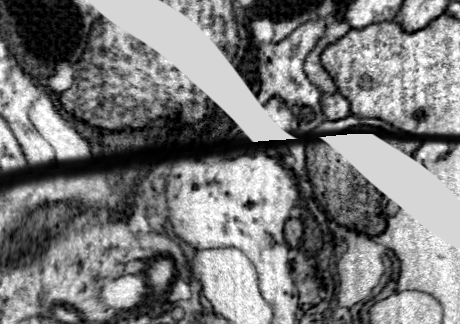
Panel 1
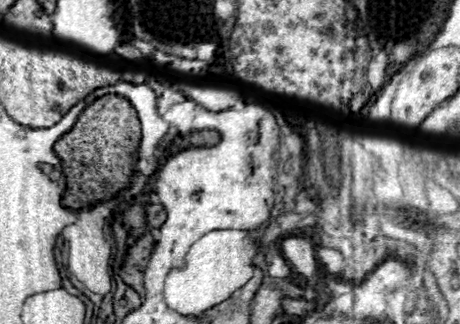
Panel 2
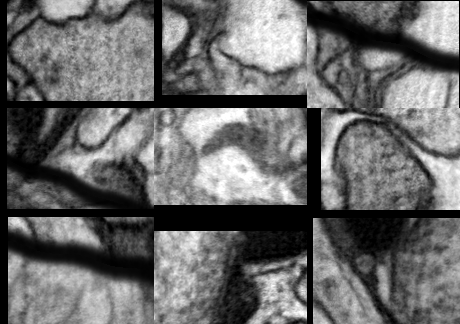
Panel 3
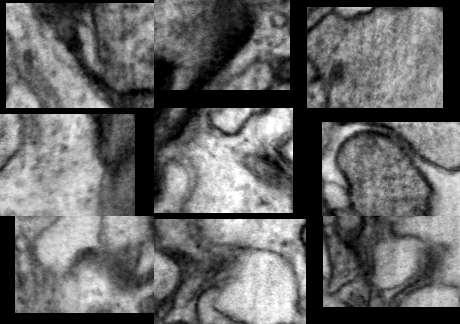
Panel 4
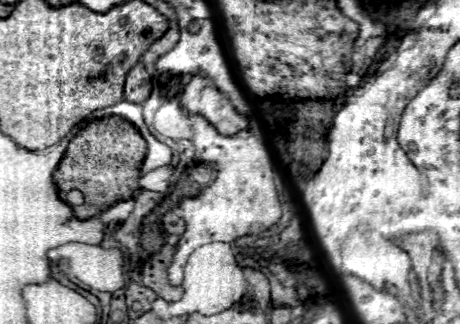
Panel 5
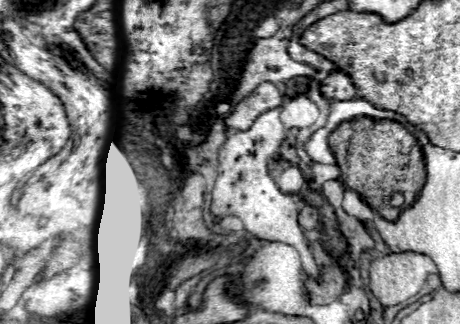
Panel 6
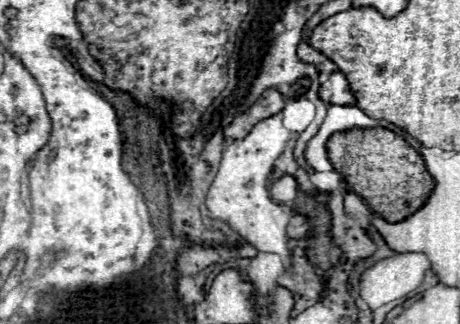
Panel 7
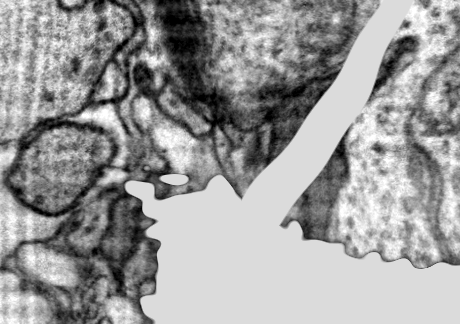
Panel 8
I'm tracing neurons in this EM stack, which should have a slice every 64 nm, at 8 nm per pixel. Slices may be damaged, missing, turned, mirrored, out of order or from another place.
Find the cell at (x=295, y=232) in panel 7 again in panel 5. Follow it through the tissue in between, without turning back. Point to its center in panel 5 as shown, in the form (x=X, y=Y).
(x=172, y=225)

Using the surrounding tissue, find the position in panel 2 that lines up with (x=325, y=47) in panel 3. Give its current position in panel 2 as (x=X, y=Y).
(x=138, y=282)

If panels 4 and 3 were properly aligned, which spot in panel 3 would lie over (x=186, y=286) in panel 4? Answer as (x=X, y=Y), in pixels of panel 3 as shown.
(x=197, y=36)

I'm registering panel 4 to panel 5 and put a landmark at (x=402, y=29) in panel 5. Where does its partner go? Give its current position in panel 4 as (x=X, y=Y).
(x=58, y=16)

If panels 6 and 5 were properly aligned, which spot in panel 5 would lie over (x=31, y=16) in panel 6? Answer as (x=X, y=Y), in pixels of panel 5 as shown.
(x=402, y=16)

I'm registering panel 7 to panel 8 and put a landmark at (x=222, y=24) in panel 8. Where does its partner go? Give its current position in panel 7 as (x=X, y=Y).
(x=218, y=39)

